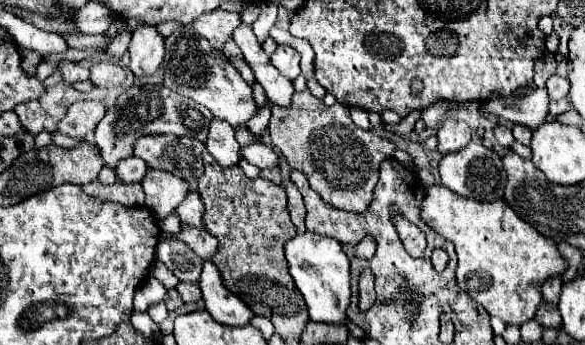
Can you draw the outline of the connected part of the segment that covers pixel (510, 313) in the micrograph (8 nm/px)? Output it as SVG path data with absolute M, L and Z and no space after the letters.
M433 185L425 193L421 219L455 245L459 257L457 285L483 305L489 315L499 317L507 325L521 325L533 319L541 301L543 281L567 269L557 245L541 237L527 221L519 219L501 199L481 203L459 197L443 185Z

